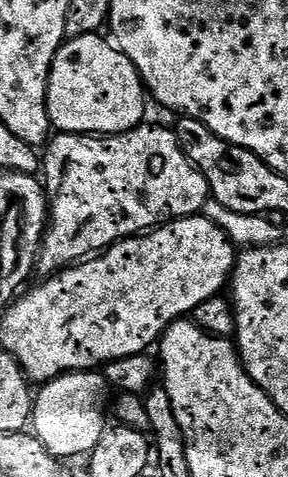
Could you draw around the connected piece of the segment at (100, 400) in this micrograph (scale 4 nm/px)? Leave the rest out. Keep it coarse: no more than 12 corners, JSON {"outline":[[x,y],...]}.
{"outline":[[68,372],[34,396],[32,432],[59,458],[93,453],[112,389]]}

